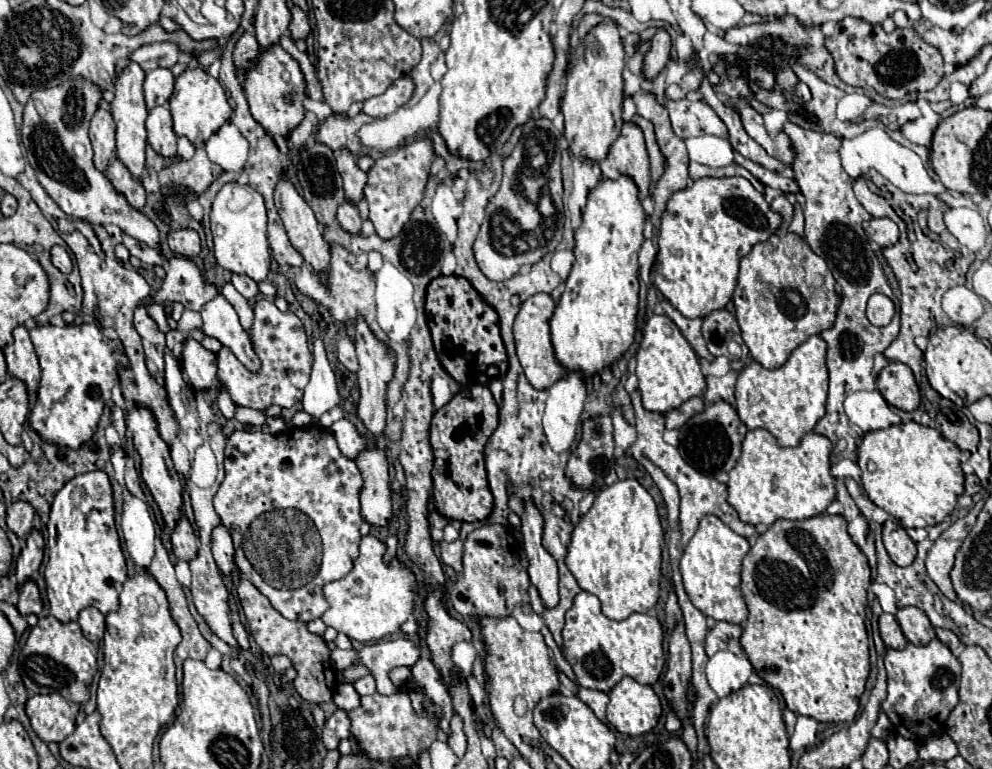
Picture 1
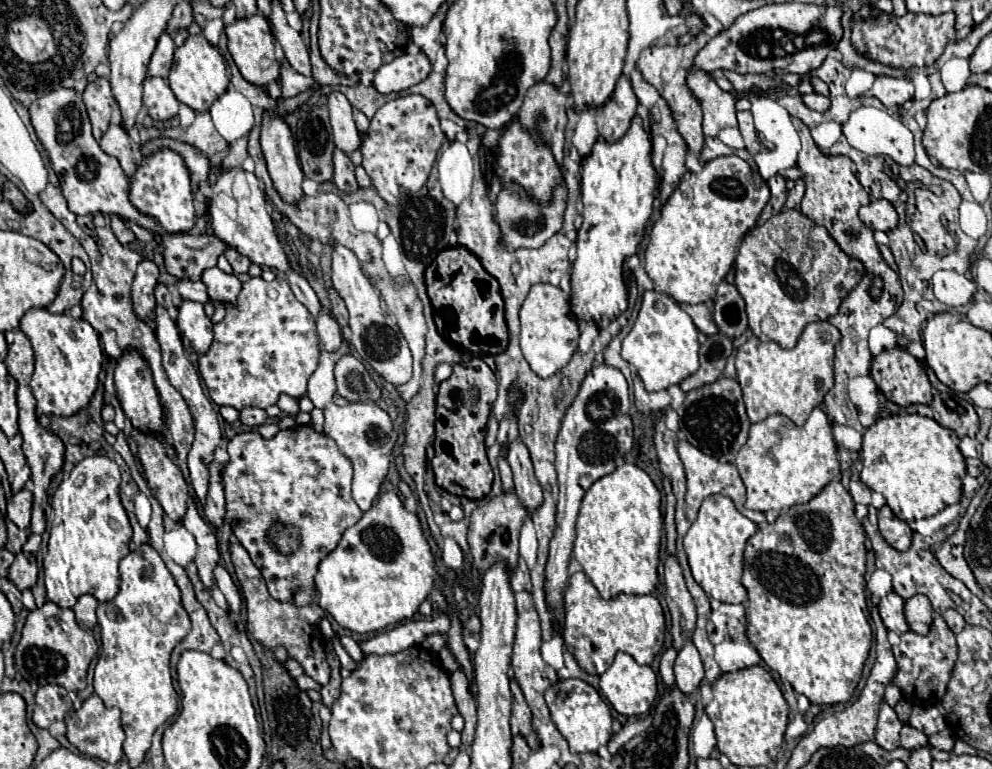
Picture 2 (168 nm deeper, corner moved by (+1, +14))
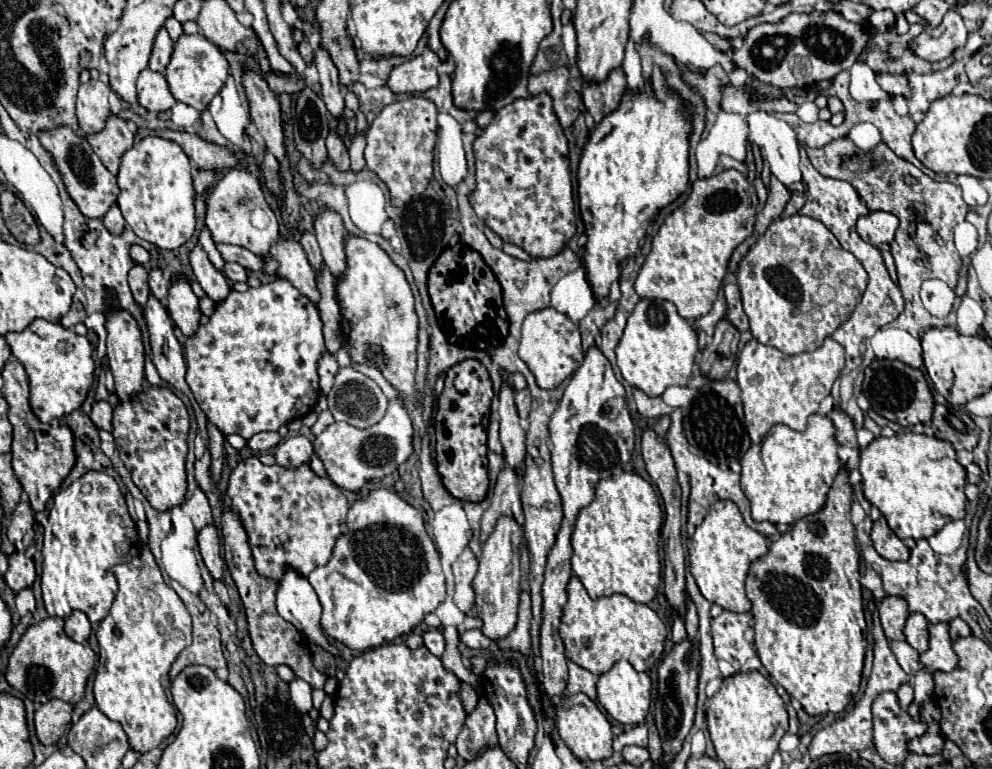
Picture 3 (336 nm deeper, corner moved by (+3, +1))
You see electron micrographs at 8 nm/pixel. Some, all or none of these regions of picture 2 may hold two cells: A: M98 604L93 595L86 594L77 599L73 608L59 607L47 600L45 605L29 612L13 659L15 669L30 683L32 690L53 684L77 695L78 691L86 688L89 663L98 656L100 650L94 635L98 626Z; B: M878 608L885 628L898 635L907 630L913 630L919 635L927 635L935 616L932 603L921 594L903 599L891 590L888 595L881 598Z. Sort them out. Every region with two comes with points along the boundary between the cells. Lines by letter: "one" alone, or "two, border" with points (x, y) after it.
A: two, border (73, 608), (76, 622), (82, 628), (94, 631)
B: two, border (906, 599), (903, 605), (903, 613), (910, 629)

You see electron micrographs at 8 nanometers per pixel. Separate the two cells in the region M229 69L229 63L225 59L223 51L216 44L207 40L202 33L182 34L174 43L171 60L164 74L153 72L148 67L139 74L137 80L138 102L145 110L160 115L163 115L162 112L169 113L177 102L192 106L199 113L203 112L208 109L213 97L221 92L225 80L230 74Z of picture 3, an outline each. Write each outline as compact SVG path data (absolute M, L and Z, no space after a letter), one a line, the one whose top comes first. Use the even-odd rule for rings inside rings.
M182 34L174 43L169 65L164 71L169 91L178 102L192 106L197 112L208 109L209 102L221 92L229 76L229 63L221 49L202 35Z
M148 67L139 74L137 94L138 102L145 110L160 115L163 115L162 112L169 113L171 108L178 102L169 91L165 75L153 72Z

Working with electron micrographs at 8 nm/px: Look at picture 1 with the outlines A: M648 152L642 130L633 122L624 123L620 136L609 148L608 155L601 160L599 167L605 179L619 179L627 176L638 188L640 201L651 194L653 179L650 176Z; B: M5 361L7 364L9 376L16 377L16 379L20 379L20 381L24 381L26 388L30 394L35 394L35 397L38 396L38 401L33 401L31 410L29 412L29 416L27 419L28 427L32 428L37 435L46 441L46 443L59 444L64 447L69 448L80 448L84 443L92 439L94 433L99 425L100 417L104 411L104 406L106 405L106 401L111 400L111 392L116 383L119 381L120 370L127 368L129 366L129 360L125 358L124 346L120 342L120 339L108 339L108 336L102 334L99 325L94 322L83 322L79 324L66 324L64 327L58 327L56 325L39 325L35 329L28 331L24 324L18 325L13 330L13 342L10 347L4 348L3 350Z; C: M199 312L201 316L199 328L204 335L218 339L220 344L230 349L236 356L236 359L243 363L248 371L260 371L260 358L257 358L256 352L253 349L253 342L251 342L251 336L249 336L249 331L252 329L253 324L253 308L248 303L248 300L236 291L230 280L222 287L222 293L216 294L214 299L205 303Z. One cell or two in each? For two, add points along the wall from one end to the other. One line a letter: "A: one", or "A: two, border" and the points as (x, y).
A: one
B: two, border (29, 331), (29, 338), (40, 367), (40, 377), (35, 393)
C: two, border (221, 293), (235, 311), (239, 324), (248, 332)

